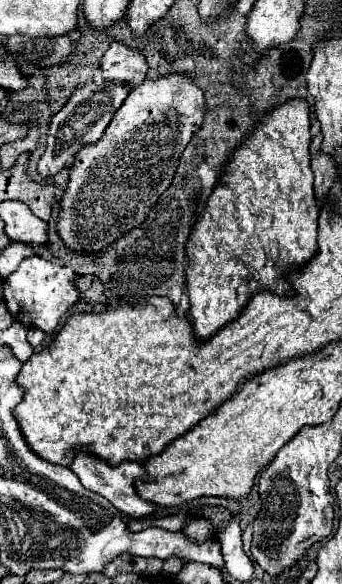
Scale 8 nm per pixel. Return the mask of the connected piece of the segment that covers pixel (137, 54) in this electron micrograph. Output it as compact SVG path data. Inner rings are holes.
M112 40L110 48L100 60L104 80L112 82L126 82L132 88L138 86L148 72L146 56L140 48L132 48L126 42Z

